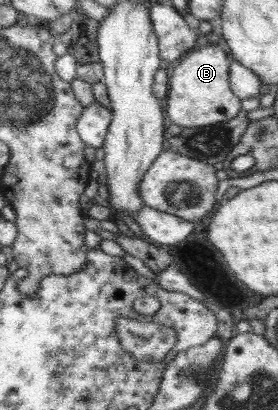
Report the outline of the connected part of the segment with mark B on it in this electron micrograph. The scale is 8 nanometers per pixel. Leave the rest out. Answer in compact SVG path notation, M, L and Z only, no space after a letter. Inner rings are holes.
M219 47L191 49L169 78L167 120L179 127L201 127L233 119L241 111L241 100L229 87L229 60Z

